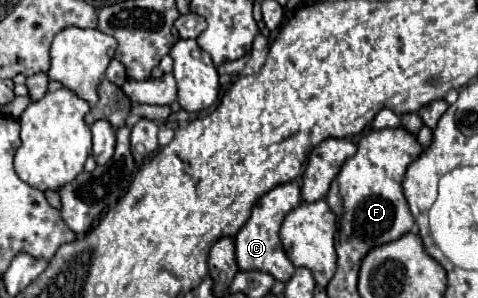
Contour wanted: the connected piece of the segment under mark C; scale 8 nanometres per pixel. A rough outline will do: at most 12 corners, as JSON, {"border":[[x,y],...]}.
{"border":[[296,182],[266,192],[234,238],[238,270],[290,280],[278,230],[300,204]]}

